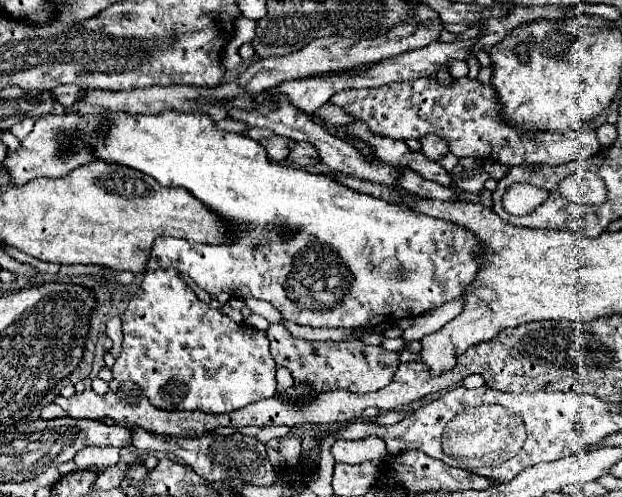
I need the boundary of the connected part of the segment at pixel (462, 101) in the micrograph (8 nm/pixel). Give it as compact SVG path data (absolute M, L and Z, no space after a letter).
M418 78L410 82L394 82L390 86L344 90L334 94L328 104L340 106L350 116L366 122L374 134L386 134L390 138L408 140L422 134L436 134L448 142L448 148L458 158L474 156L492 160L506 166L522 164L568 164L578 158L590 158L600 150L596 130L588 124L578 132L550 134L540 132L534 138L524 138L520 130L508 126L500 114L500 102L492 84L480 84L478 80L460 78L454 86L442 86L436 78Z

